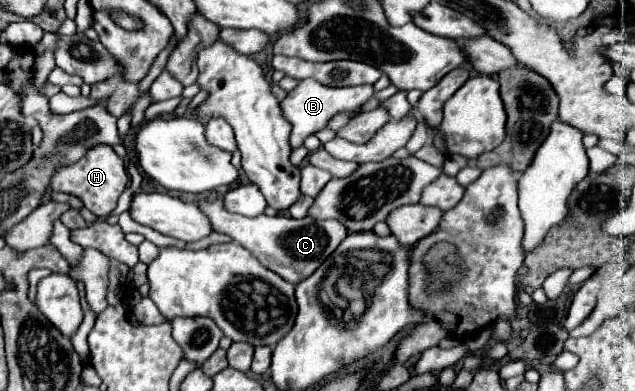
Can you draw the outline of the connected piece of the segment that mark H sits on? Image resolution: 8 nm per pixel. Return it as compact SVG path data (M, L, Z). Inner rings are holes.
M97 145L81 161L61 167L51 181L51 189L79 197L91 213L95 213L97 217L105 217L117 207L117 199L127 187L127 183L129 177L123 159L109 145Z

